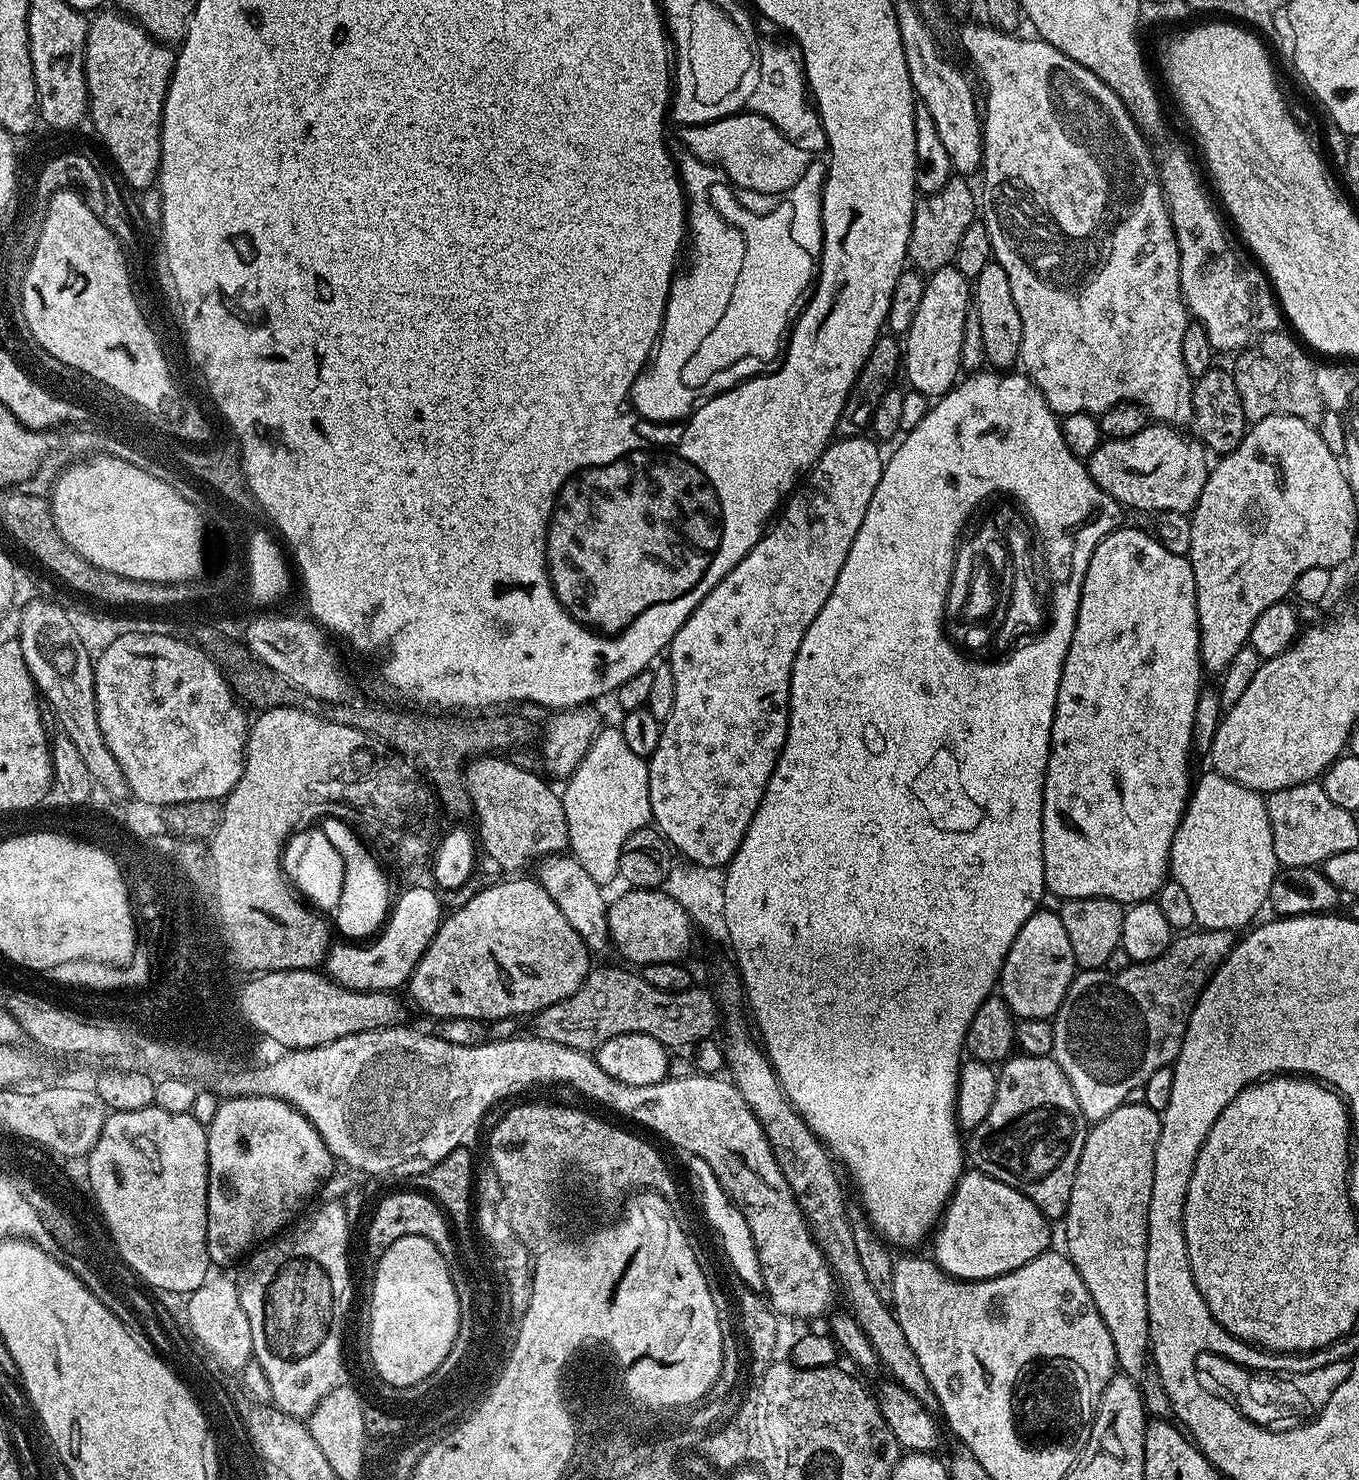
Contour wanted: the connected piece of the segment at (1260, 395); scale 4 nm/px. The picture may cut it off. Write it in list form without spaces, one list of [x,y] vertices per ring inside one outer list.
[[[1275,330],[1259,337],[1258,344],[1272,348],[1268,356],[1249,346],[1235,357],[1236,368],[1233,367],[1231,373],[1242,398],[1242,410],[1250,422],[1267,416],[1297,416],[1309,422],[1319,421],[1326,409],[1316,385],[1317,365],[1312,365],[1309,353],[1291,335],[1283,336],[1281,332]]]

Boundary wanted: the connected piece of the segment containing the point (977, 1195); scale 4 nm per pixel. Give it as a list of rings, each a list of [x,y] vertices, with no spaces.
[[[968,1170],[956,1183],[948,1207],[942,1213],[935,1233],[934,1259],[945,1274],[957,1280],[994,1278],[1049,1251],[1048,1227],[1048,1217],[1030,1202],[1030,1198],[984,1172]]]

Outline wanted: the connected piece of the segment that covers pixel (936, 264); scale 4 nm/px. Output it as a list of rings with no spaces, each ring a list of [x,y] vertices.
[[[952,175],[942,190],[921,195],[916,201],[916,213],[912,215],[912,229],[908,239],[908,260],[913,269],[931,274],[939,268],[947,268],[956,259],[959,243],[966,228],[978,216],[978,196],[972,193],[965,177]]]

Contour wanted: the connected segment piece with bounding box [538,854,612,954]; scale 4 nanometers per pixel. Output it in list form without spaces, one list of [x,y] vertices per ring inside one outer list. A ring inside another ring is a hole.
[[[571,854],[550,855],[539,861],[538,879],[540,885],[554,898],[558,910],[574,926],[574,930],[583,939],[591,953],[604,951],[611,947],[609,934],[607,899],[604,900],[603,889],[589,876],[586,869]]]

